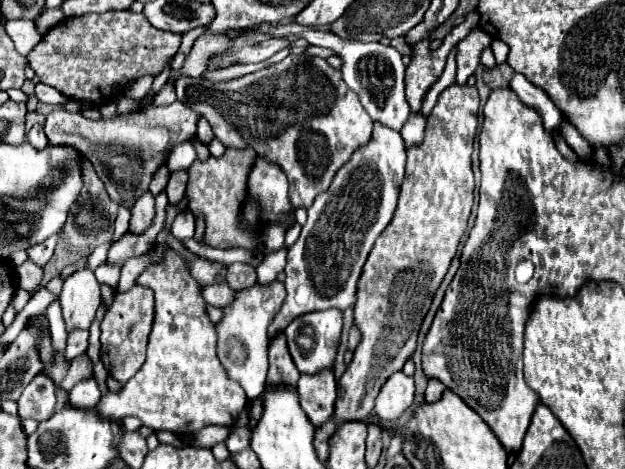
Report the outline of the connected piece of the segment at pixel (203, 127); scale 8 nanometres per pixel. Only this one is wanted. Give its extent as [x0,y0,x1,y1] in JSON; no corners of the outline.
[196,118,214,146]

